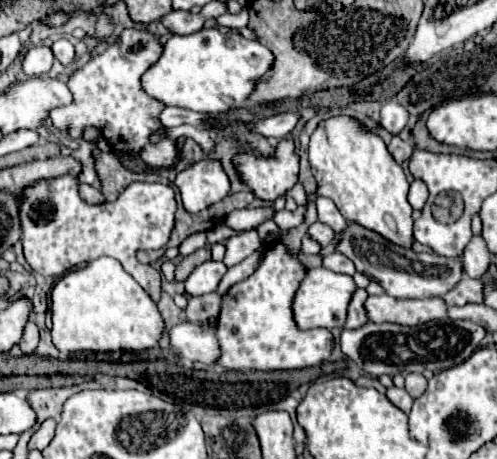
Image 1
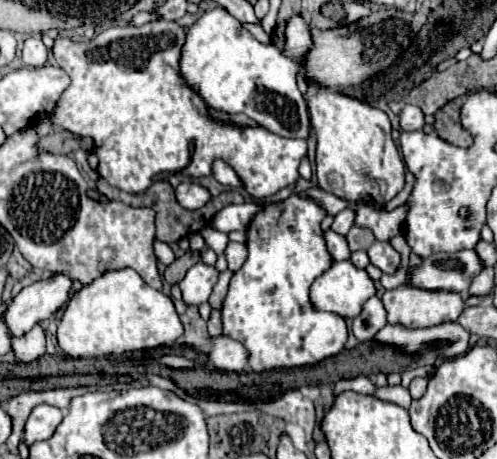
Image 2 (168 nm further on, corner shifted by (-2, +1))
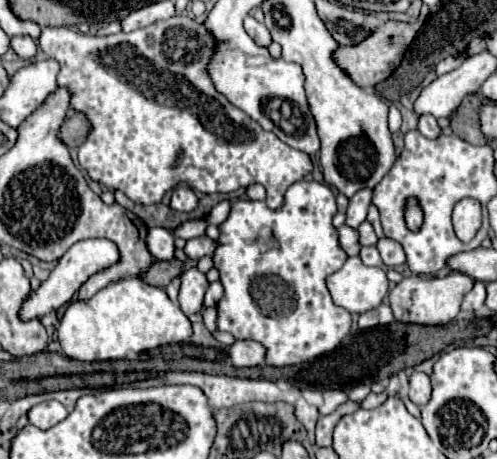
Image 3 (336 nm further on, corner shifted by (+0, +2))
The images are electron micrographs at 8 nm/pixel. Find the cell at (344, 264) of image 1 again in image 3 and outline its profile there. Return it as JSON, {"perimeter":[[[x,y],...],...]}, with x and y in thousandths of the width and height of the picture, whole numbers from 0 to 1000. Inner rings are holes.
{"perimeter":[[[732,536],[724,549],[724,562],[736,580],[769,580],[769,562],[765,562],[765,549],[757,545],[757,536]]]}

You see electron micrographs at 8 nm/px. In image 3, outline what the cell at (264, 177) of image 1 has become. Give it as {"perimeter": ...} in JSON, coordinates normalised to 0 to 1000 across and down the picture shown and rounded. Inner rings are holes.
{"perimeter":[[[362,31],[362,35],[346,35],[342,44],[326,44],[326,48],[310,48],[294,61],[270,65],[270,70],[237,70],[237,74],[221,74],[221,78],[181,78],[181,74],[165,74],[153,70],[145,61],[105,61],[105,57],[89,57],[85,61],[85,78],[76,83],[76,100],[80,109],[97,122],[109,126],[121,139],[121,157],[117,157],[117,183],[121,187],[137,187],[145,200],[145,218],[141,218],[141,235],[169,244],[185,270],[185,283],[173,301],[173,309],[157,322],[157,353],[161,362],[177,375],[177,383],[189,397],[209,401],[217,414],[245,414],[262,436],[278,440],[278,444],[318,444],[330,423],[338,414],[346,414],[358,401],[378,401],[386,414],[394,418],[410,418],[410,423],[427,423],[427,418],[471,418],[487,405],[503,405],[503,401],[527,401],[539,418],[539,449],[543,453],[567,453],[567,436],[575,423],[575,410],[584,410],[584,401],[608,392],[616,379],[628,375],[628,349],[620,336],[600,331],[592,322],[584,322],[579,314],[571,314],[559,296],[551,296],[551,288],[531,288],[527,275],[515,261],[503,261],[503,253],[495,253],[495,244],[487,244],[483,235],[471,235],[471,227],[463,227],[463,218],[455,218],[455,209],[439,205],[431,192],[431,179],[423,174],[414,148],[423,135],[423,122],[431,122],[431,78],[423,78],[419,61],[410,52],[398,52],[394,44]],[[326,196],[342,196],[350,205],[350,227],[334,227],[326,218]]]}

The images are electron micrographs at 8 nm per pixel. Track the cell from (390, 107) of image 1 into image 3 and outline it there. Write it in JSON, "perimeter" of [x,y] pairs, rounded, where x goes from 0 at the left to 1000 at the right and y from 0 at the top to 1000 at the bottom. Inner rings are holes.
{"perimeter":[[[841,253],[841,283],[857,296],[857,301],[881,301],[885,296],[885,275],[877,266],[873,253]]]}

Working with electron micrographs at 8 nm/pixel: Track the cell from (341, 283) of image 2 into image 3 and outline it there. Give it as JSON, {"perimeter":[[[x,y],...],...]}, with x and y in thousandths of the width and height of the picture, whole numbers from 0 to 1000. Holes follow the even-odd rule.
{"perimeter":[[[712,558],[712,562],[700,562],[696,575],[680,593],[672,593],[668,601],[660,601],[660,632],[668,641],[668,654],[680,667],[696,671],[708,684],[728,684],[728,680],[753,675],[757,667],[769,662],[769,654],[785,636],[785,614],[781,614],[777,593],[769,584],[732,580],[728,566],[724,566],[724,558]]]}

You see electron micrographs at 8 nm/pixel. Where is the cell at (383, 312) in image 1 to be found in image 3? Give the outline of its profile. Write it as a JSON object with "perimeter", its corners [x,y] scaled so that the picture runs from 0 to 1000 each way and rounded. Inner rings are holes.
{"perimeter":[[[909,593],[893,606],[877,601],[821,601],[785,632],[785,667],[801,702],[837,702],[837,706],[901,706],[926,684],[926,662],[938,636],[954,623],[954,610],[934,593]]]}

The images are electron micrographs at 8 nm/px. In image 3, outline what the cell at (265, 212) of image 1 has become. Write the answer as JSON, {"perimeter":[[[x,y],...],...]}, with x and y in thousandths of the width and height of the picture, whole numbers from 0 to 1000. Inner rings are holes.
{"perimeter":[[[451,436],[451,440],[439,440],[410,479],[414,479],[419,488],[435,488],[435,492],[439,492],[439,488],[447,488],[447,484],[455,479],[459,462],[463,462],[463,444]]]}

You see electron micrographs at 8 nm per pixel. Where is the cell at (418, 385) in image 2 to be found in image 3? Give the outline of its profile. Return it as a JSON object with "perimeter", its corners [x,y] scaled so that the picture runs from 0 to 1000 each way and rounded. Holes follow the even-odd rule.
{"perimeter":[[[833,810],[825,824],[825,871],[837,885],[853,885],[865,871],[865,854],[869,854],[865,819],[857,819],[849,810]]]}

